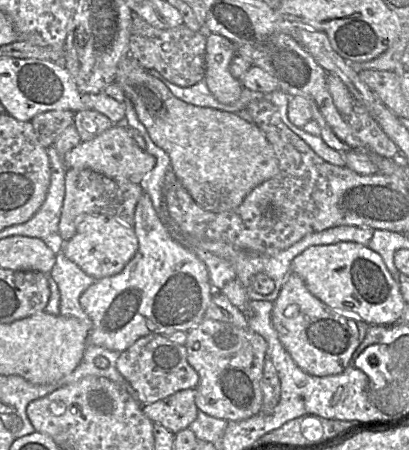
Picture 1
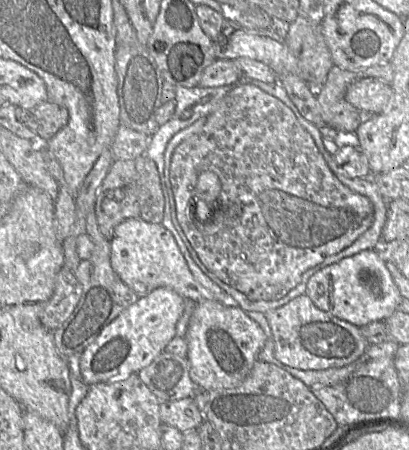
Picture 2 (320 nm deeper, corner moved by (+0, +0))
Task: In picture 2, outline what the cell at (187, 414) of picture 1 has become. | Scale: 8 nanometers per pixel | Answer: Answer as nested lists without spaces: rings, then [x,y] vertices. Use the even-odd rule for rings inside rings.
[[[194,398],[160,402],[160,419],[164,424],[177,428],[182,433],[197,430],[204,421]]]

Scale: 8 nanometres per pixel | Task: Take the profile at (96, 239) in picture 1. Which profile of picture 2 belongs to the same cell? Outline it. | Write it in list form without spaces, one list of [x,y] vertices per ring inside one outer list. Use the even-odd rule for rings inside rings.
[[[136,218],[127,219],[115,227],[110,247],[112,269],[139,297],[156,288],[166,287],[184,299],[195,302],[215,300],[214,294],[194,278],[173,234],[161,223],[149,223]]]

